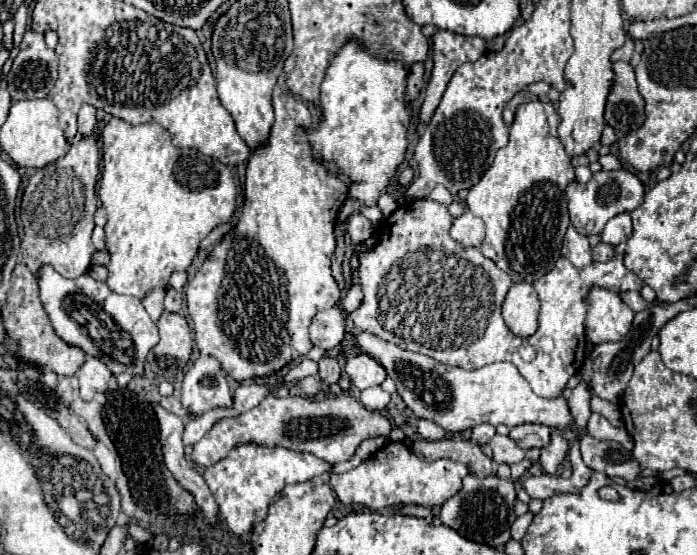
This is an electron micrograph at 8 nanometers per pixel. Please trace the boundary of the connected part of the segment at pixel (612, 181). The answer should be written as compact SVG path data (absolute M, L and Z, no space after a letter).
M618 169L618 171L610 171L610 173L600 171L588 183L572 181L566 189L566 197L568 197L570 221L576 227L576 231L580 231L582 235L594 235L594 233L602 233L604 225L614 215L634 211L644 201L644 185L628 169Z

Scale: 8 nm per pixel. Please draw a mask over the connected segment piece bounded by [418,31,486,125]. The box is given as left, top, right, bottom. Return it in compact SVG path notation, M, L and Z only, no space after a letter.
M436 31L436 35L431 38L433 69L430 81L426 85L426 97L418 111L420 119L418 125L430 121L456 67L466 61L480 59L484 51L486 51L486 41L480 37L466 37L452 31Z

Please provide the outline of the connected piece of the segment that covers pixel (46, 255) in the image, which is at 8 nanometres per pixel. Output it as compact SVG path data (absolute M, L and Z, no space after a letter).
M88 137L88 139L80 139L78 143L74 143L70 147L70 151L58 159L52 165L46 165L44 169L38 169L36 175L30 177L24 195L22 195L22 223L26 229L26 235L22 239L22 261L26 263L26 267L36 275L36 271L48 263L52 265L60 275L68 277L68 279L76 279L80 275L84 275L90 267L90 257L96 251L90 235L94 229L94 211L96 211L96 181L100 175L100 151L96 145L96 137Z

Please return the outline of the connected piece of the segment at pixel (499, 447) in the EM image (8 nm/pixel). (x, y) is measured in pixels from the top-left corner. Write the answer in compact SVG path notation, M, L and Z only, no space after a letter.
M496 433L488 445L492 447L496 463L506 463L506 465L520 463L524 459L524 455L526 455L526 451L520 449L508 435L498 435Z

